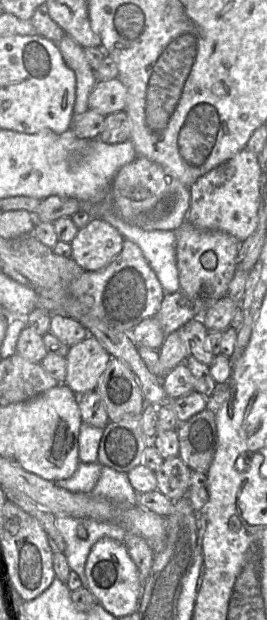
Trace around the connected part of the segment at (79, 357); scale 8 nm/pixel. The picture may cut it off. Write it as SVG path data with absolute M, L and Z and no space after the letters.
M92 335L70 346L64 383L76 394L96 389L111 355Z

